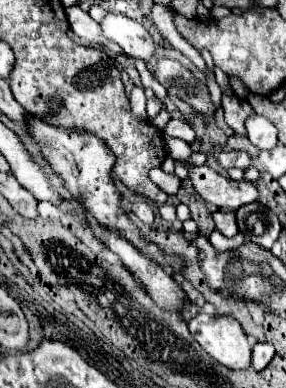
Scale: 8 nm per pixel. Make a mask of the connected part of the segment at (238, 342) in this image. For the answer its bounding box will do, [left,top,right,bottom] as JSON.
[189,313,251,369]

